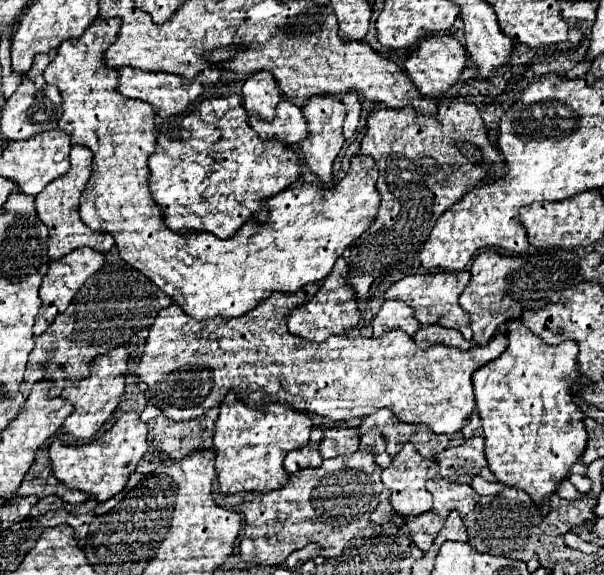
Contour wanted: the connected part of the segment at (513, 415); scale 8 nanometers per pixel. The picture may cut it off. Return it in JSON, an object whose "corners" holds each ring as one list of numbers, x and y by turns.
{"corners":[[513,320,509,324,507,338,509,338,507,350,473,374,477,412,483,420,485,458,497,482,527,492,537,502,537,506,541,506,541,514,545,514,545,510,549,510,549,494,557,492,561,482,567,478,571,466,581,458,587,446,587,430,583,424,585,414,573,402,569,390,577,378,579,348,571,340,559,346,549,346,533,332,529,332,519,320]]}

